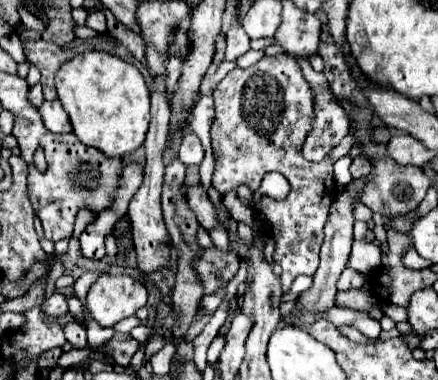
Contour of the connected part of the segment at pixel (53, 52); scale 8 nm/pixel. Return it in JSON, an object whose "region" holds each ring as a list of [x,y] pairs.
{"region":[[[28,40],[24,44],[24,56],[28,64],[34,64],[42,72],[42,88],[44,88],[44,98],[46,100],[56,100],[56,86],[54,86],[54,76],[60,70],[60,66],[68,60],[72,60],[76,54],[82,54],[86,50],[94,50],[94,44],[82,42],[74,48],[60,48],[52,42],[40,40]]]}

